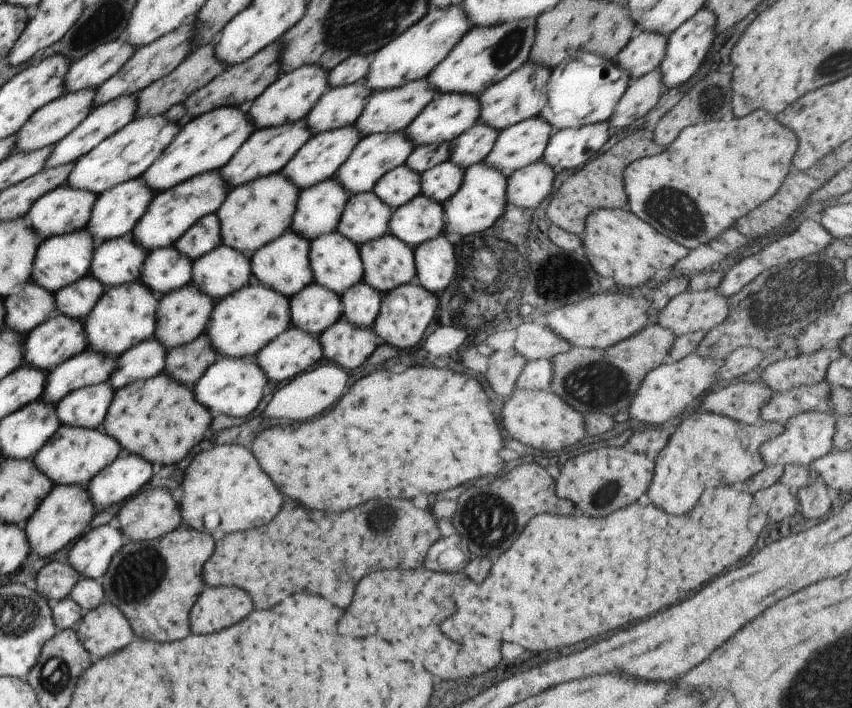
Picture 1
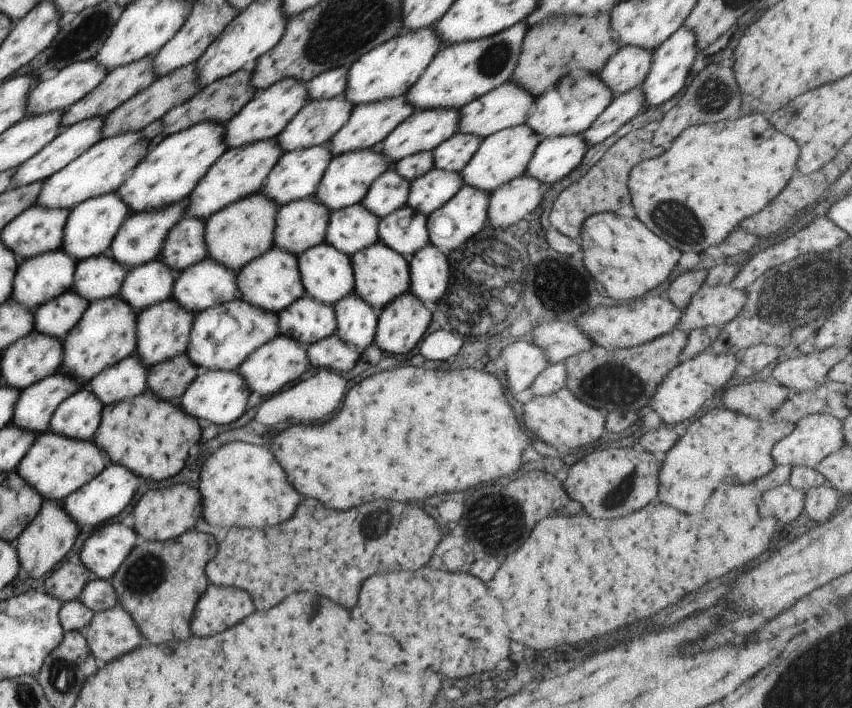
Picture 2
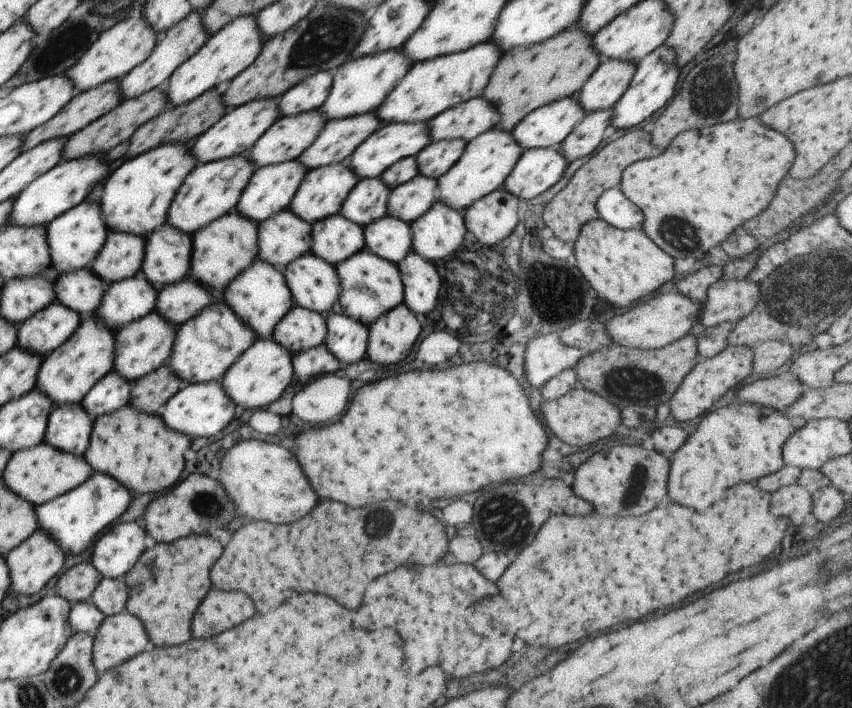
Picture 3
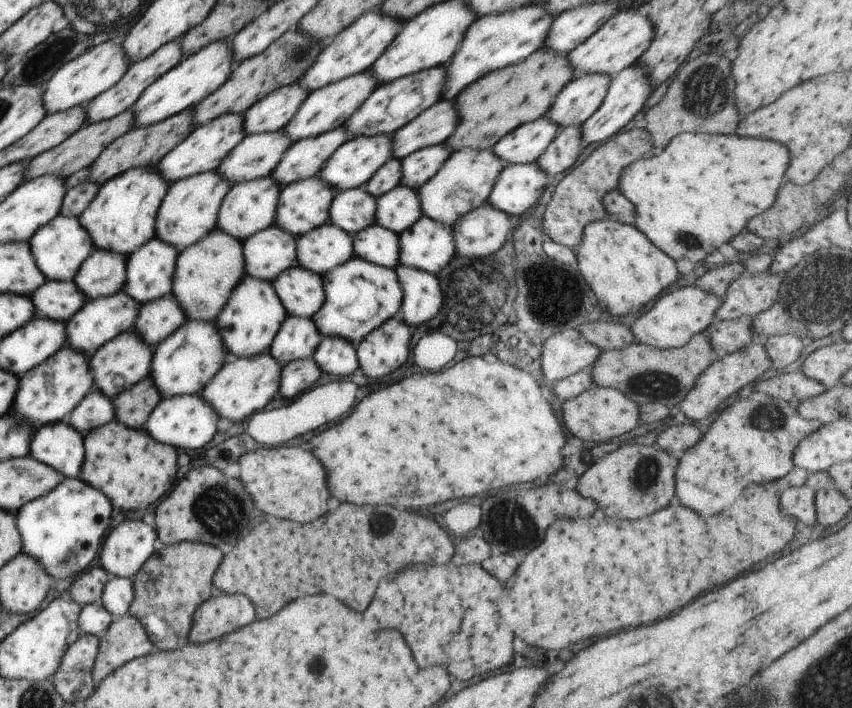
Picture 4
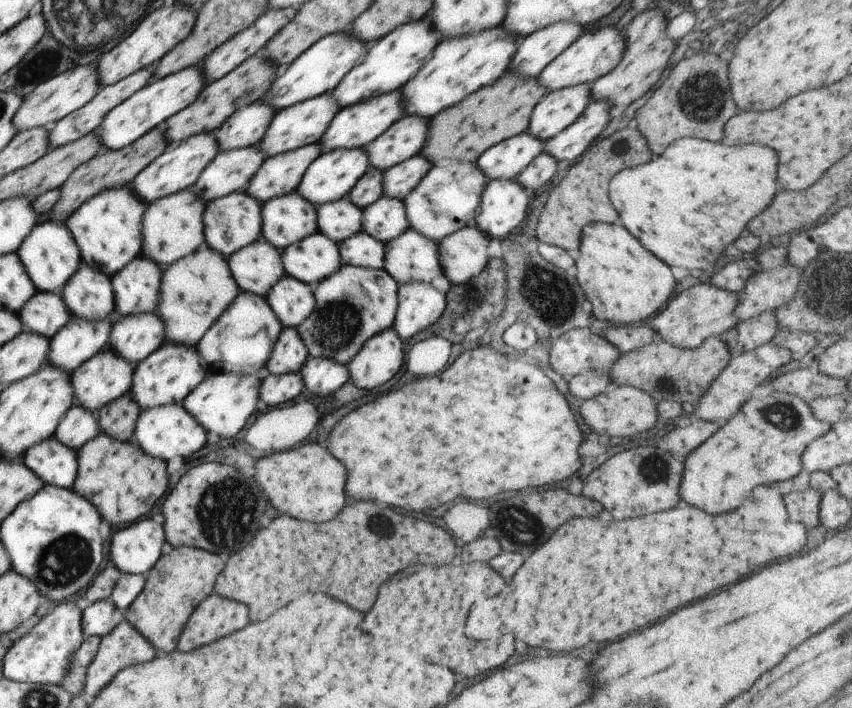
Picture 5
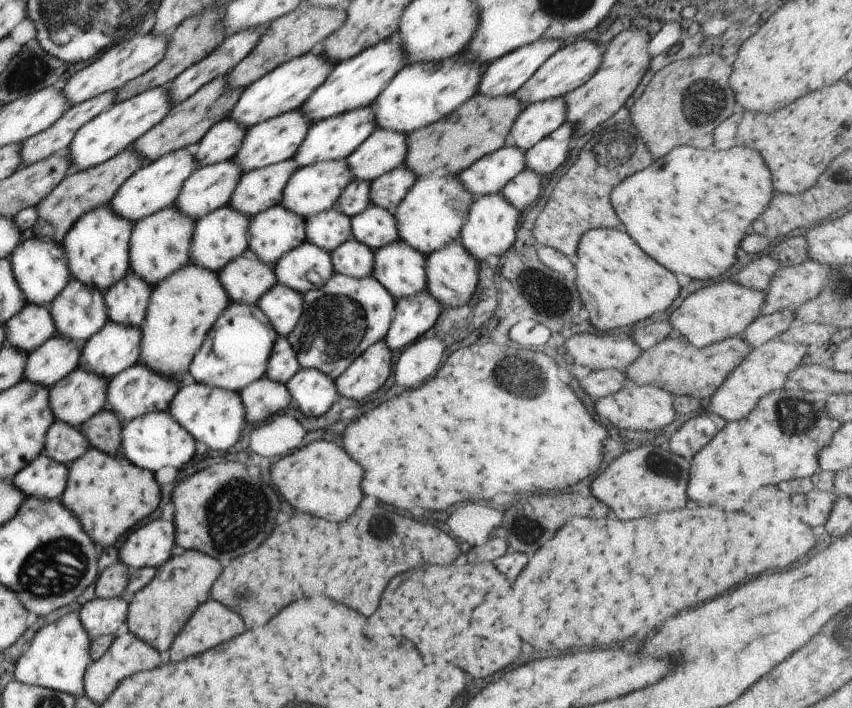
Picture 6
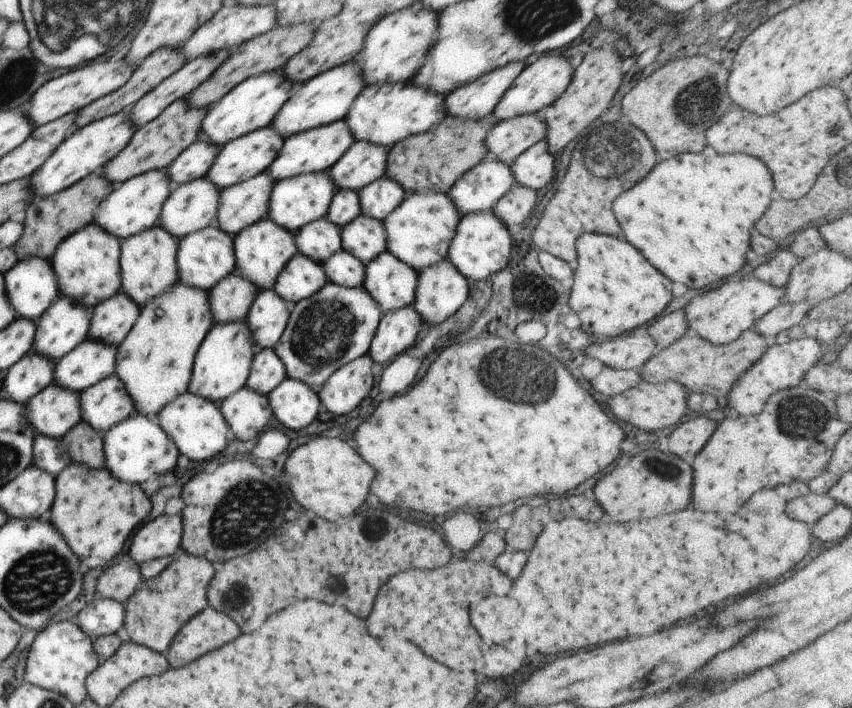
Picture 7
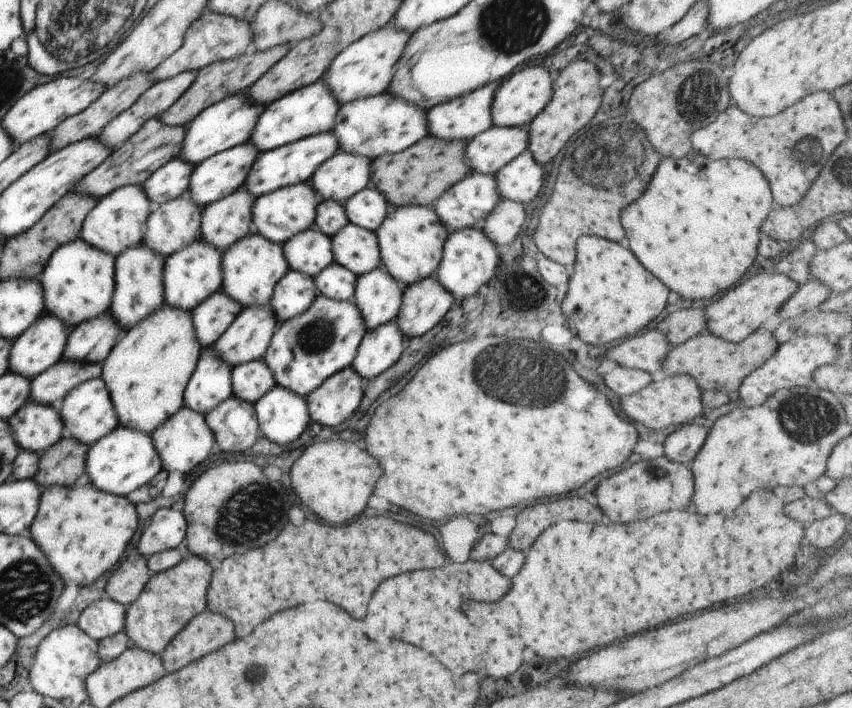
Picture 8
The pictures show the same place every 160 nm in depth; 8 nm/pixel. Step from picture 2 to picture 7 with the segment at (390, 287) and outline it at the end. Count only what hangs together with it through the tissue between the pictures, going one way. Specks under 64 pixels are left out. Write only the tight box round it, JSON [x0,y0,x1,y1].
[274,281,383,390]

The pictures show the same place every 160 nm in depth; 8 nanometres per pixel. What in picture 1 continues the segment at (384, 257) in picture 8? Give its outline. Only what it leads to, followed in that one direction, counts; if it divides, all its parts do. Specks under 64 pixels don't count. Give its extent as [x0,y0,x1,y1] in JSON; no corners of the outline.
[484,115,553,178]

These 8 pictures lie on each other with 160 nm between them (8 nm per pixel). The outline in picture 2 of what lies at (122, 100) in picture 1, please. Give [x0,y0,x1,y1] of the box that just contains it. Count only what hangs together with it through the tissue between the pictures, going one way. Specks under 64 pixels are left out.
[12,116,106,188]

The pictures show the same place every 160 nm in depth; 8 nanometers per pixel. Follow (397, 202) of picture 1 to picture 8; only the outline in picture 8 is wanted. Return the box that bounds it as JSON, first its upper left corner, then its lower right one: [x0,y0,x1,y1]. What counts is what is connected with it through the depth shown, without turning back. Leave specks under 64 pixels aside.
[282,228,334,277]

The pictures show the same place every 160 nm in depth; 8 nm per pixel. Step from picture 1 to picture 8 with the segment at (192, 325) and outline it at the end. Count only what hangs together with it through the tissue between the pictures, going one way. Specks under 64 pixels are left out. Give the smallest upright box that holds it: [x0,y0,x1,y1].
[8,401,64,454]

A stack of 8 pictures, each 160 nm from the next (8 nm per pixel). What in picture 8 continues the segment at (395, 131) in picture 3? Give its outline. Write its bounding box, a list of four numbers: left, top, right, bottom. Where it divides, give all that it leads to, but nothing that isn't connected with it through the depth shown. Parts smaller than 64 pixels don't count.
[252,181,320,245]

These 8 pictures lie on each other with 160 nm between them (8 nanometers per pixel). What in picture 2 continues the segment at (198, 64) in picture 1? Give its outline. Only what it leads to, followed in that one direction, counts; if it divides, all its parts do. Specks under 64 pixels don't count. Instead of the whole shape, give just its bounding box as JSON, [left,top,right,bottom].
[103,63,202,138]

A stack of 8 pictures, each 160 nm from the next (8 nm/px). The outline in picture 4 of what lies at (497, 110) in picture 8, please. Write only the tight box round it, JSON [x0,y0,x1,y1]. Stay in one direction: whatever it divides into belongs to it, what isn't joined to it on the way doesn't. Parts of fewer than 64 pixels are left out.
[567,10,652,78]

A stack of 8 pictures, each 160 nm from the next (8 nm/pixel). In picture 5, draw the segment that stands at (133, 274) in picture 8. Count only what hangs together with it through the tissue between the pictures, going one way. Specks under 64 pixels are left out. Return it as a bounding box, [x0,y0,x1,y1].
[140,188,208,268]

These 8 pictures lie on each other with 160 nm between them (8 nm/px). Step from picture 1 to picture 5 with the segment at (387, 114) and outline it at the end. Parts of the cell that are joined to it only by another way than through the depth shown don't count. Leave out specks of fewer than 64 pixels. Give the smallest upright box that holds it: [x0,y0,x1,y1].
[246,143,321,204]

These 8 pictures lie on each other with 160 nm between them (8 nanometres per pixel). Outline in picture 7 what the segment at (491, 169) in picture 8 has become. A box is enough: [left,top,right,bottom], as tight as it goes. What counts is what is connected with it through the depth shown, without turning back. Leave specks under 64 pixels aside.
[485,112,547,164]

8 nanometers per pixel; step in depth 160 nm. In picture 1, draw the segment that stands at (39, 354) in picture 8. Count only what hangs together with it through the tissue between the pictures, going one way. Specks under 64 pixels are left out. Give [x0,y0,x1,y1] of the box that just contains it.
[132,169,230,250]

